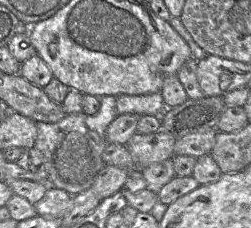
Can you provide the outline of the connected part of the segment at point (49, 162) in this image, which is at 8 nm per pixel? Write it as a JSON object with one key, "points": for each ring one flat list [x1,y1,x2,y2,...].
{"points":[[117,96,100,97,101,107,94,115,83,112,68,114,56,123,36,122,37,139,34,147,44,156,47,185,74,196,90,189,105,166,102,154,108,145,106,130,116,118]]}

